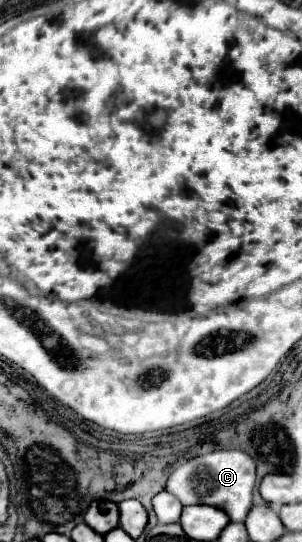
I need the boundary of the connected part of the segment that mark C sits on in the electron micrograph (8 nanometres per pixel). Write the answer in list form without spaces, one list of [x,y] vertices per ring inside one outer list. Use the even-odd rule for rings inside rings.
[[[238,449],[212,451],[194,457],[172,471],[166,483],[166,491],[176,495],[182,505],[212,505],[228,513],[230,521],[244,523],[252,509],[252,489],[256,481],[256,465],[252,457]]]

